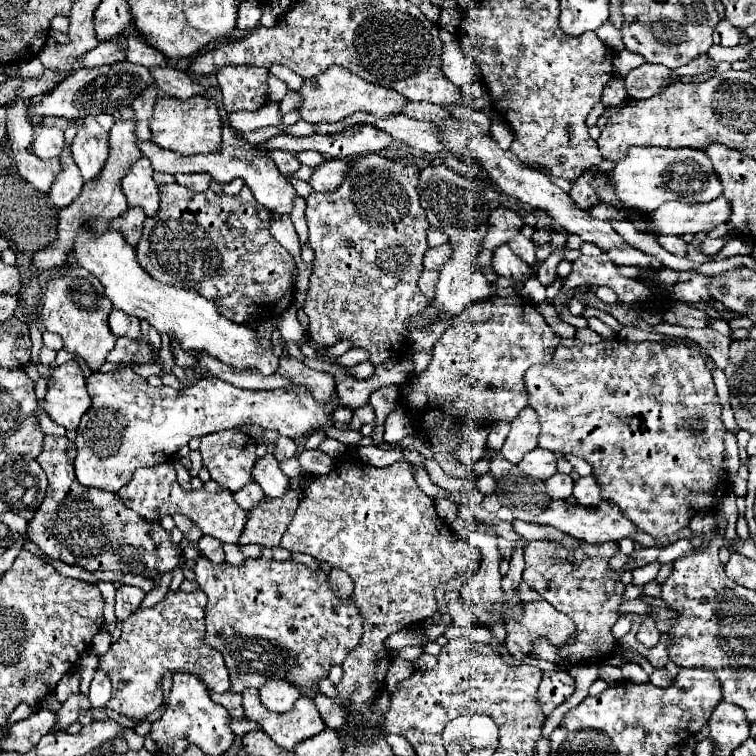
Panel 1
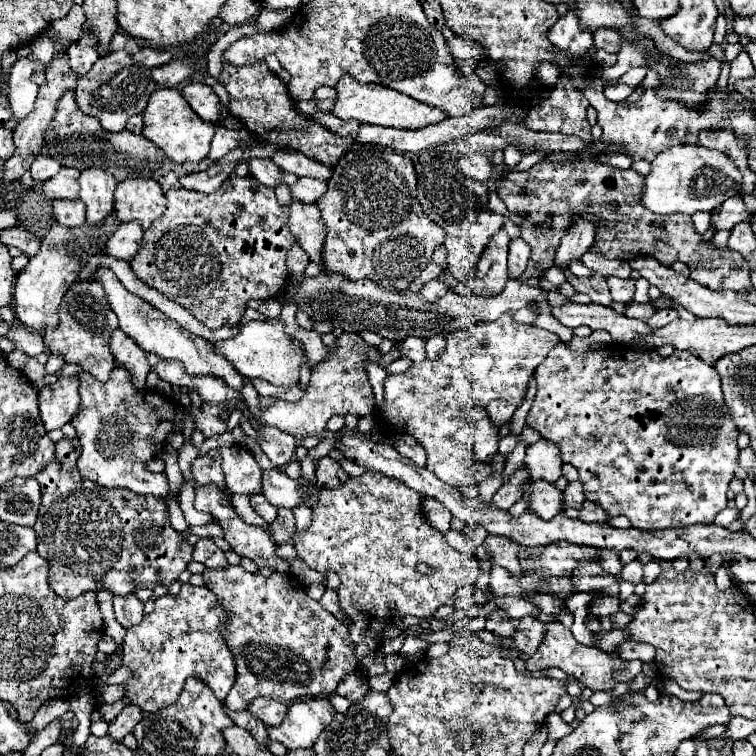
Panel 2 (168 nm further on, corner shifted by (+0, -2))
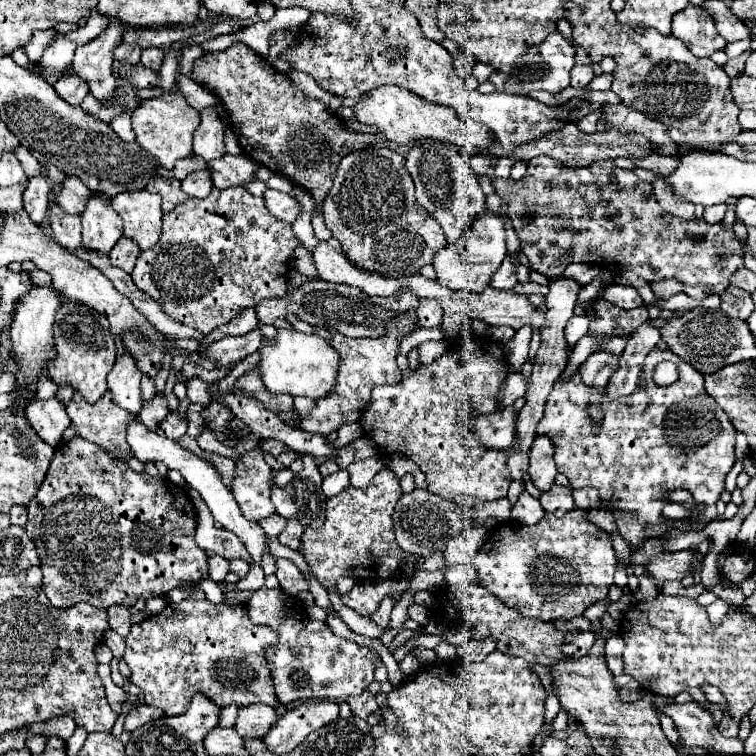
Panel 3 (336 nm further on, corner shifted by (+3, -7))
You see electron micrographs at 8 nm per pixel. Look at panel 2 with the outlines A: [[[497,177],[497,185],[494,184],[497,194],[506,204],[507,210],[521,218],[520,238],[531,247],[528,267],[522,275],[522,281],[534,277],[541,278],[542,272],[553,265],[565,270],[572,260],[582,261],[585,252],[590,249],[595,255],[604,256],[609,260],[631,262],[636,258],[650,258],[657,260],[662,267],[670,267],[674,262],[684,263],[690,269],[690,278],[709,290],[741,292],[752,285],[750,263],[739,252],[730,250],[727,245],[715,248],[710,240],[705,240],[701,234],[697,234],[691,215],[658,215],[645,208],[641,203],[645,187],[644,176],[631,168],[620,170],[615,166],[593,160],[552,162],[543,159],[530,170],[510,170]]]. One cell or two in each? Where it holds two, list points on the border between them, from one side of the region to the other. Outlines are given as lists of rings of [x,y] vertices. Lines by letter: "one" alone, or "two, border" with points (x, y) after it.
A: two, border (590, 248), (595, 224), (576, 217), (556, 247), (554, 264)

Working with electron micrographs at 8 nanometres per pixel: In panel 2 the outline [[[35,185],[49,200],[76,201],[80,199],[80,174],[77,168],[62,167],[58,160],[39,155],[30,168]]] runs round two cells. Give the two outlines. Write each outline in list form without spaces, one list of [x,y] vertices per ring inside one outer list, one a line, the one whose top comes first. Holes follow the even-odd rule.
[[[39,155],[33,162],[30,173],[33,176],[34,184],[38,185],[44,183],[45,180],[49,181],[59,173],[61,168],[61,163],[58,163],[58,160],[51,158],[51,156]]]
[[[62,167],[57,175],[49,181],[38,184],[39,188],[49,200],[76,201],[80,199],[81,171],[77,168]]]

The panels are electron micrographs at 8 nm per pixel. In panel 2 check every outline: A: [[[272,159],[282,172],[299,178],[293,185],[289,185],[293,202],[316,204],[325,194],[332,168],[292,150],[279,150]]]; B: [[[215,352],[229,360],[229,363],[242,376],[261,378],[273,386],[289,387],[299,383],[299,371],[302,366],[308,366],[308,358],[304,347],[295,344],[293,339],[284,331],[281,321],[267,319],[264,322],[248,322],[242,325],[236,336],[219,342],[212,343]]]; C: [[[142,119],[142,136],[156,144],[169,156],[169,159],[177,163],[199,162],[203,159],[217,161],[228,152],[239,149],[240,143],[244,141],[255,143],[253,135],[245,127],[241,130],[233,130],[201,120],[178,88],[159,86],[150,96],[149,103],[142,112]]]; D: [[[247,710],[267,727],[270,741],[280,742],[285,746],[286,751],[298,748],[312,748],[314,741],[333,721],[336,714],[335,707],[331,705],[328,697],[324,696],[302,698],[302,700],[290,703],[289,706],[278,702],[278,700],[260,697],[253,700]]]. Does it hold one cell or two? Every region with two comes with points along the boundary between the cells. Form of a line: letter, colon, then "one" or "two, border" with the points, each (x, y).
A: two, border (299, 178), (312, 177), (326, 183)
B: one
C: two, border (216, 125), (211, 142), (206, 158)
D: two, border (289, 706), (278, 725), (267, 727)

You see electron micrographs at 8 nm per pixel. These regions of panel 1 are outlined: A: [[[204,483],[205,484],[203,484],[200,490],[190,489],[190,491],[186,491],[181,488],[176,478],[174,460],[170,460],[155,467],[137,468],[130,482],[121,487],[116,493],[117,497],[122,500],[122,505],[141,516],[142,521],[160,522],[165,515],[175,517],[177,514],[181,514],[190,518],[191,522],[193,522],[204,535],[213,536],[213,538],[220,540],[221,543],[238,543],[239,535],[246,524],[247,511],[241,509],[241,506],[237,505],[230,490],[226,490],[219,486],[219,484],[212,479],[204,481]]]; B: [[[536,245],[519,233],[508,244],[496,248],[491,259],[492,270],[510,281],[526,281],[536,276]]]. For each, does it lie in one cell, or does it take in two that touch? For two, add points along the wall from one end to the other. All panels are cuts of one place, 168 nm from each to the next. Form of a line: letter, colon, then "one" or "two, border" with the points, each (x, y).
A: one
B: two, border (508, 244), (508, 247), (518, 257), (534, 267)

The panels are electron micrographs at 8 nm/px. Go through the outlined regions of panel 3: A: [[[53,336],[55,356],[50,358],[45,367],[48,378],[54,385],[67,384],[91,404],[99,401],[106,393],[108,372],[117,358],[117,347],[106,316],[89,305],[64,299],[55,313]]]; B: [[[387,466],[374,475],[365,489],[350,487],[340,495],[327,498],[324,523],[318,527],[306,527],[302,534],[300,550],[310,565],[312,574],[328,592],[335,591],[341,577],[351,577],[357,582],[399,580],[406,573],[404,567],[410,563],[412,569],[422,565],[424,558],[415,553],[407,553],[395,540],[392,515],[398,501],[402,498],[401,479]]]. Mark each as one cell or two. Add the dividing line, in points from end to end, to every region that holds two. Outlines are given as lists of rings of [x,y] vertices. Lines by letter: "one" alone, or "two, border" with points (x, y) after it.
A: one
B: one

